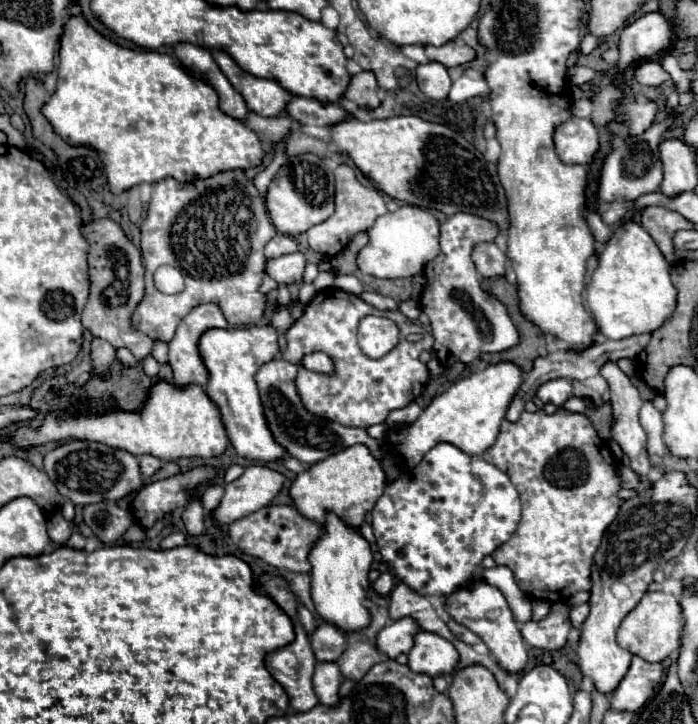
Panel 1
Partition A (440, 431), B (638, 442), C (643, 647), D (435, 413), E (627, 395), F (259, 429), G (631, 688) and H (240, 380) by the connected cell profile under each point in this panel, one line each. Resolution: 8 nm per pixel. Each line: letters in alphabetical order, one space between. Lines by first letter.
A D
B E
C
F H
G

